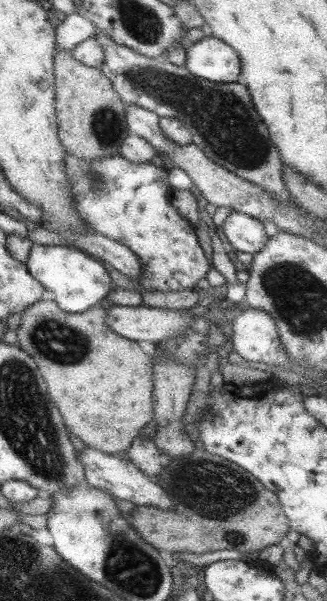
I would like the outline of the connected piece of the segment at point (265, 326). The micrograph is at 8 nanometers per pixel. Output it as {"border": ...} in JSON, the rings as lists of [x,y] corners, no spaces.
{"border":[[[243,309],[230,327],[233,350],[245,361],[298,366],[285,355],[273,319],[262,310]]]}

